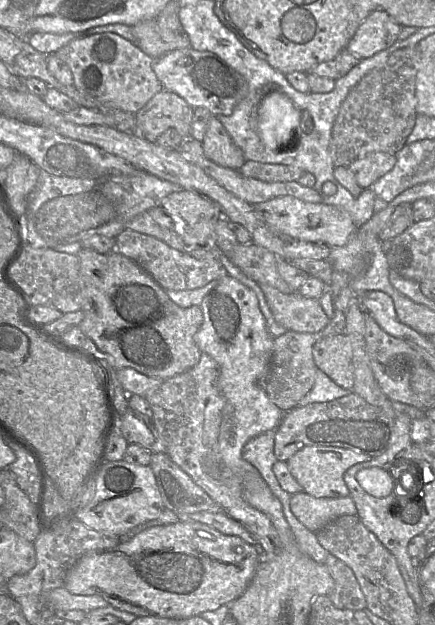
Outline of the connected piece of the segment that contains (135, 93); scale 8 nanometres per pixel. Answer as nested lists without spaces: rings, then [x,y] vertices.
[[[100,33],[71,41],[54,53],[70,68],[76,89],[103,106],[101,110],[123,110],[136,114],[148,101],[164,88],[153,71],[153,59],[134,42],[116,33]]]

